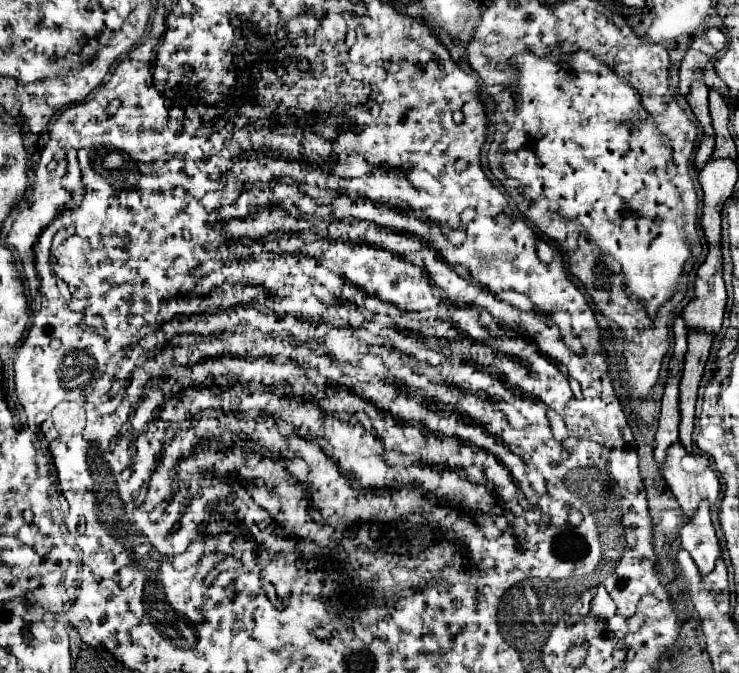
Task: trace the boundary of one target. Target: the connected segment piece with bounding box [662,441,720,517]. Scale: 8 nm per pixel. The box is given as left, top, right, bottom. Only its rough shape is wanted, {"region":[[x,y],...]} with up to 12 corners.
{"region":[[668,449],[662,473],[684,515],[718,501],[708,457]]}

